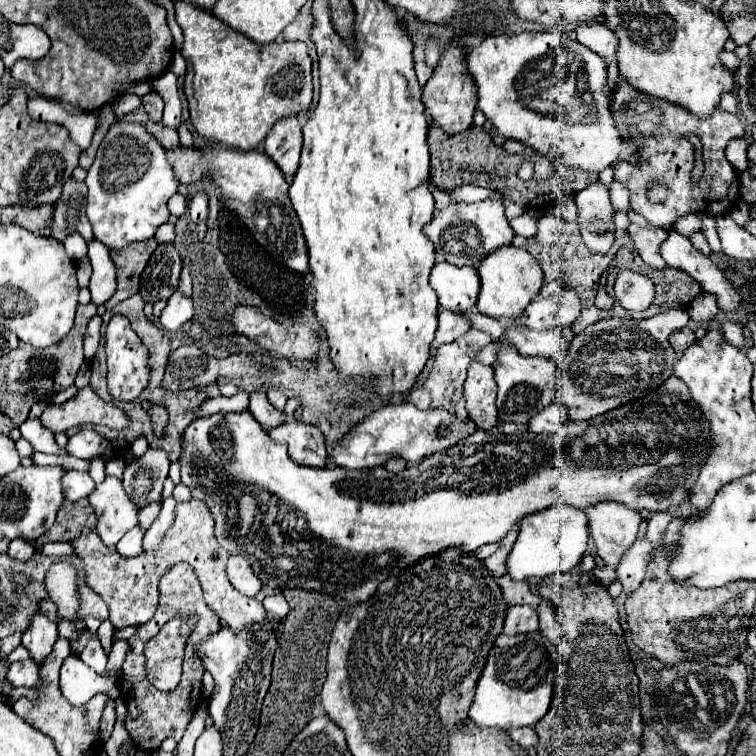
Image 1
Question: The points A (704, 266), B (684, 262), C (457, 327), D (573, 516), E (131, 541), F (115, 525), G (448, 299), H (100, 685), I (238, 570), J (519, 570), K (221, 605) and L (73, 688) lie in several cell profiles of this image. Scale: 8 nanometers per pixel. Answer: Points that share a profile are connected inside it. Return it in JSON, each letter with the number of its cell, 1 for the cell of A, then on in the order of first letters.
{"A":1,"B":1,"C":2,"D":3,"E":4,"F":5,"G":6,"H":7,"I":8,"J":3,"K":9,"L":7}

